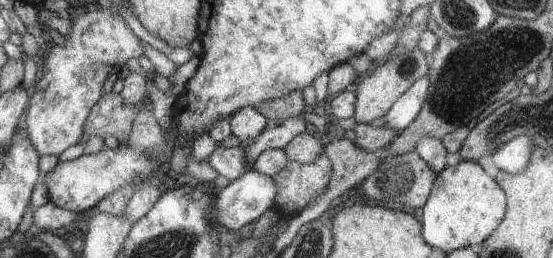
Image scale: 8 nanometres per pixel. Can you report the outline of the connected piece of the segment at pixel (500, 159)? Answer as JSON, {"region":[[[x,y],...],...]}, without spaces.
{"region":[[[513,137],[501,145],[497,145],[489,155],[491,155],[491,163],[499,169],[499,171],[509,171],[509,173],[517,173],[525,167],[527,159],[529,159],[529,151],[531,151],[531,141],[529,137]]]}

